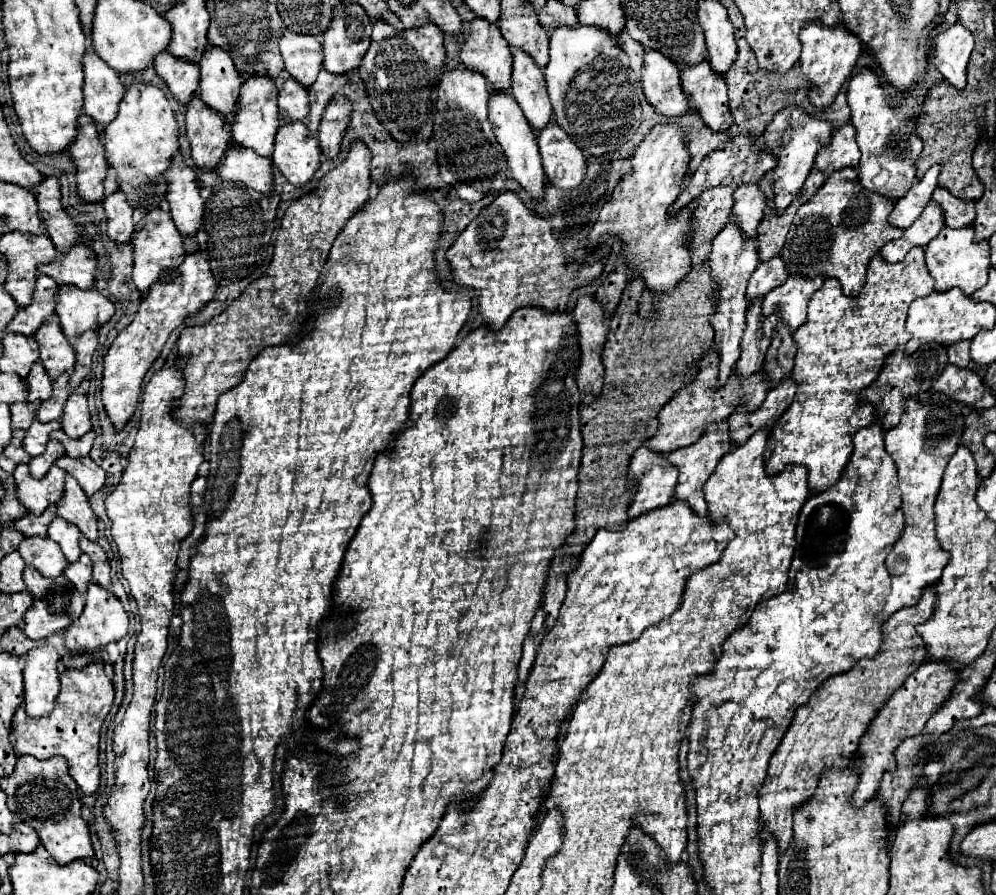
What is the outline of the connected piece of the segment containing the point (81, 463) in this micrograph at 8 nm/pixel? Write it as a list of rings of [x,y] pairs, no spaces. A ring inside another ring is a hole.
[[[65,456],[65,458],[59,458],[55,464],[67,470],[79,482],[79,486],[83,488],[87,496],[95,494],[105,484],[105,470],[99,468],[91,458],[67,458]]]

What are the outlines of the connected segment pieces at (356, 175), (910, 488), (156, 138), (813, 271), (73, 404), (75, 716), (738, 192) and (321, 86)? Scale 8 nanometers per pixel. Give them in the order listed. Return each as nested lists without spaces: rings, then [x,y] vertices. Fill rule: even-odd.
[[[353,140],[347,158],[337,168],[329,170],[313,192],[307,192],[289,204],[281,218],[275,252],[265,274],[251,282],[219,316],[213,316],[201,326],[183,328],[179,336],[179,354],[187,358],[183,366],[187,384],[179,404],[173,406],[173,416],[185,426],[193,422],[213,422],[219,394],[241,382],[241,376],[255,354],[267,346],[295,342],[299,334],[297,328],[305,320],[305,302],[335,236],[369,198],[369,162],[371,158],[365,142]]]
[[[917,398],[905,400],[905,414],[897,426],[885,432],[885,450],[895,460],[899,468],[899,490],[901,490],[901,510],[905,516],[905,528],[901,540],[893,546],[887,556],[887,570],[891,574],[891,594],[887,596],[887,604],[879,614],[881,620],[887,620],[893,612],[913,606],[925,586],[935,584],[941,578],[945,564],[949,562],[949,554],[941,548],[939,538],[935,534],[935,516],[933,504],[941,486],[943,470],[959,446],[963,432],[963,414],[961,406],[945,398],[941,404],[925,406]]]
[[[131,82],[119,102],[119,112],[113,122],[103,130],[103,144],[107,152],[109,166],[117,170],[117,182],[131,208],[141,208],[143,212],[157,208],[165,196],[165,180],[161,172],[169,166],[171,158],[179,150],[179,126],[167,96],[161,88],[143,82]]]
[[[855,168],[837,170],[837,174],[829,174],[817,194],[797,210],[781,256],[791,274],[811,278],[823,272],[841,282],[843,294],[857,296],[865,282],[871,256],[875,256],[889,240],[901,238],[903,234],[901,228],[889,226],[887,218],[891,212],[893,200],[865,190]]]
[[[73,392],[69,396],[67,406],[63,410],[63,416],[61,416],[61,424],[63,424],[63,432],[69,438],[81,438],[83,434],[93,430],[91,414],[89,414],[89,408],[87,408],[87,396],[85,394]]]
[[[93,662],[81,670],[65,670],[61,674],[61,692],[57,696],[55,710],[45,718],[29,718],[23,708],[17,710],[17,720],[13,716],[11,742],[13,750],[23,756],[31,754],[35,758],[63,756],[69,762],[69,774],[79,784],[83,794],[93,794],[99,788],[99,730],[113,706],[113,686],[103,672],[103,662]]]
[[[757,184],[737,186],[733,192],[733,216],[737,216],[737,224],[749,234],[757,234],[757,226],[763,218],[765,210],[765,194],[759,190]]]
[[[321,70],[315,84],[309,88],[309,98],[311,98],[311,114],[309,114],[309,124],[307,128],[311,132],[317,132],[317,124],[321,120],[321,114],[331,100],[331,96],[347,84],[347,74],[329,74],[327,70]]]

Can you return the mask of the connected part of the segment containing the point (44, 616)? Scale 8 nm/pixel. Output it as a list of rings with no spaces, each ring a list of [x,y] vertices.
[[[27,566],[23,570],[23,580],[25,580],[25,586],[29,590],[29,594],[33,596],[33,606],[29,608],[29,612],[25,614],[25,628],[23,632],[27,634],[27,638],[31,640],[45,640],[61,630],[65,630],[71,622],[75,622],[79,616],[81,616],[81,610],[83,610],[83,600],[77,592],[77,588],[65,578],[65,576],[59,576],[59,578],[43,578],[41,574],[37,574],[37,570],[33,566]]]

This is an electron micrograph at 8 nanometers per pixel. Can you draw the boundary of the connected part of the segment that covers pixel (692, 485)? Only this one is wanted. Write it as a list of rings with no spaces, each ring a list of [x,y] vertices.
[[[721,420],[721,422],[709,422],[709,426],[705,428],[705,432],[701,434],[701,438],[691,444],[685,446],[681,450],[675,450],[671,454],[667,454],[667,460],[671,464],[675,464],[679,468],[679,480],[675,486],[675,496],[673,498],[683,498],[689,502],[689,506],[697,512],[697,514],[707,514],[707,502],[703,496],[703,484],[709,480],[709,476],[713,474],[717,462],[733,448],[731,438],[729,438],[729,422]]]

